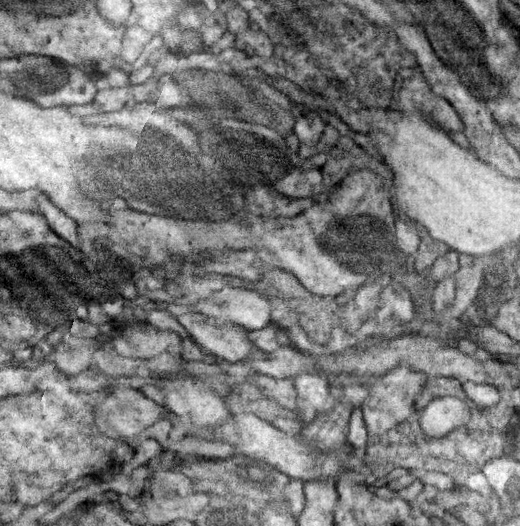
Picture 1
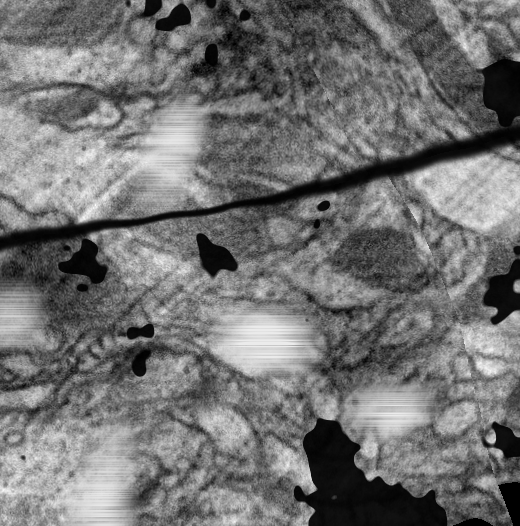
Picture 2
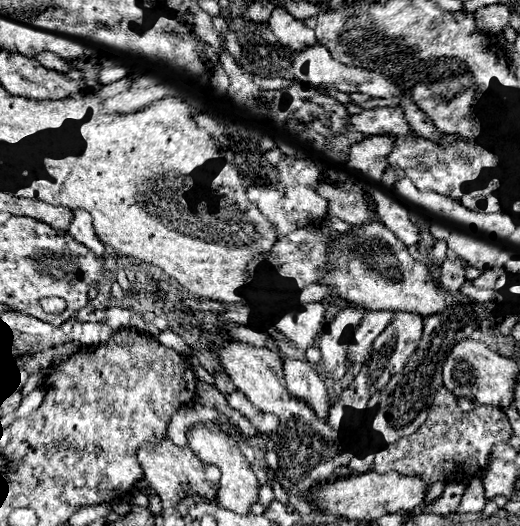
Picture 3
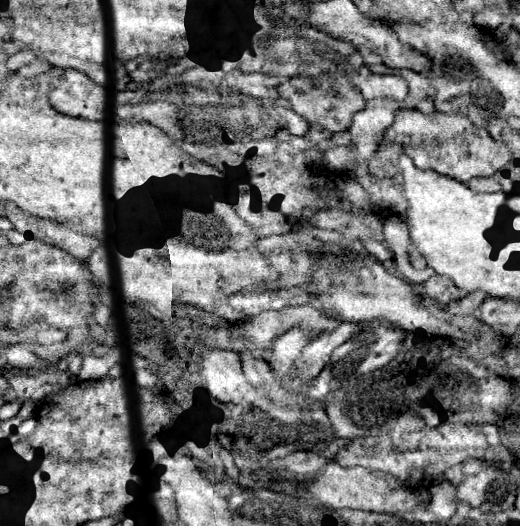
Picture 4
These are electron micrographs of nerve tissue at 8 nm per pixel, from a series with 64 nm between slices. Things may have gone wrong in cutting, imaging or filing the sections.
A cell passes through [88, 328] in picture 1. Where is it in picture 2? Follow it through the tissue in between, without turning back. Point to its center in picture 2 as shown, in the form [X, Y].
[88, 363]

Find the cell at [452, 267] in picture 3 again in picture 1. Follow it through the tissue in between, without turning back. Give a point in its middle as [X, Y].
[443, 296]

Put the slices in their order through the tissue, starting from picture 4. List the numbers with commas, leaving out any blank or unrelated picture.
4, 3, 2, 1

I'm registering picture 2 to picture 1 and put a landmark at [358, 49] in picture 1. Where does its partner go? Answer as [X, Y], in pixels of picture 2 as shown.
[363, 61]

